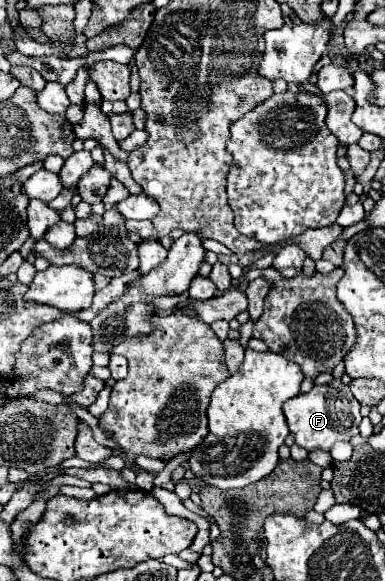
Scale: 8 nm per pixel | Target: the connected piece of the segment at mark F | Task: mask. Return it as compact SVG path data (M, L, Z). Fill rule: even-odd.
M333 380L327 386L315 386L307 394L299 394L283 404L283 414L287 418L289 430L295 436L295 444L311 450L331 450L335 442L349 442L359 434L359 402L353 398L351 390L343 386L341 380Z

